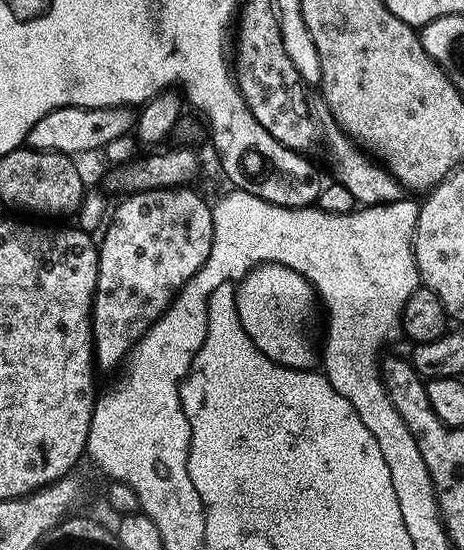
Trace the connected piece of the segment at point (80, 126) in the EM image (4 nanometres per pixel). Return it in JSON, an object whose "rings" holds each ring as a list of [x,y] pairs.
{"rings":[[[115,105],[113,107],[77,107],[57,108],[39,119],[30,129],[26,144],[39,151],[53,151],[72,157],[77,153],[98,154],[107,143],[134,130],[137,113],[132,106]]]}

